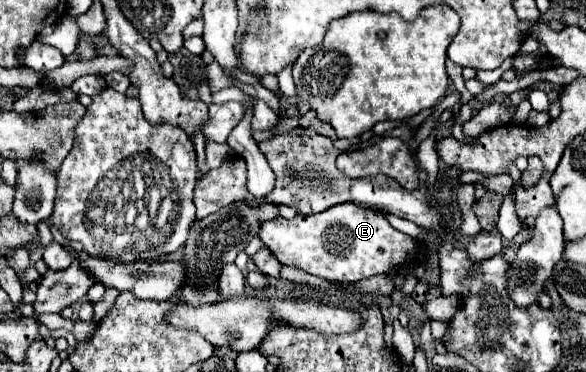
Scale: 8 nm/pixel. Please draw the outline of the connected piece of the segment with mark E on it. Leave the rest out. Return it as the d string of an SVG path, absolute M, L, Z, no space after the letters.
M353 204L333 206L319 214L297 214L293 220L281 216L261 224L259 238L273 252L273 256L287 266L297 266L309 274L321 276L331 282L355 284L375 274L385 274L389 268L407 262L409 268L423 264L427 274L423 280L431 286L439 282L439 258L427 246L419 248L419 242L395 228L377 210L355 208Z

